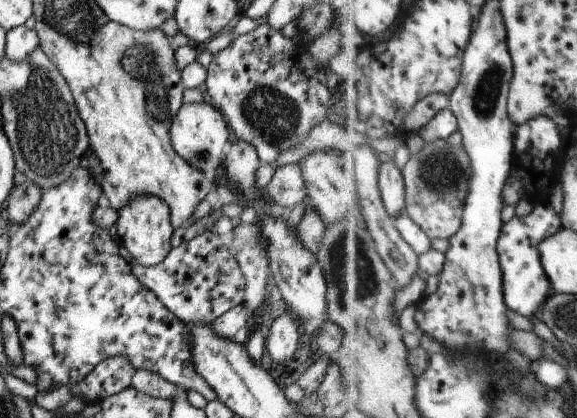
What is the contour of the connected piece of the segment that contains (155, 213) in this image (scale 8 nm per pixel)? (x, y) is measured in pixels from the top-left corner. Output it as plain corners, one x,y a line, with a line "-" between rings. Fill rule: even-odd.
141,194
135,200
131,200
127,206
118,210
117,232
120,235
120,244
127,248
127,252
133,256
132,264
141,266
155,266
165,260
171,248
171,236
174,228
171,224
171,212
167,202
153,196
153,194

